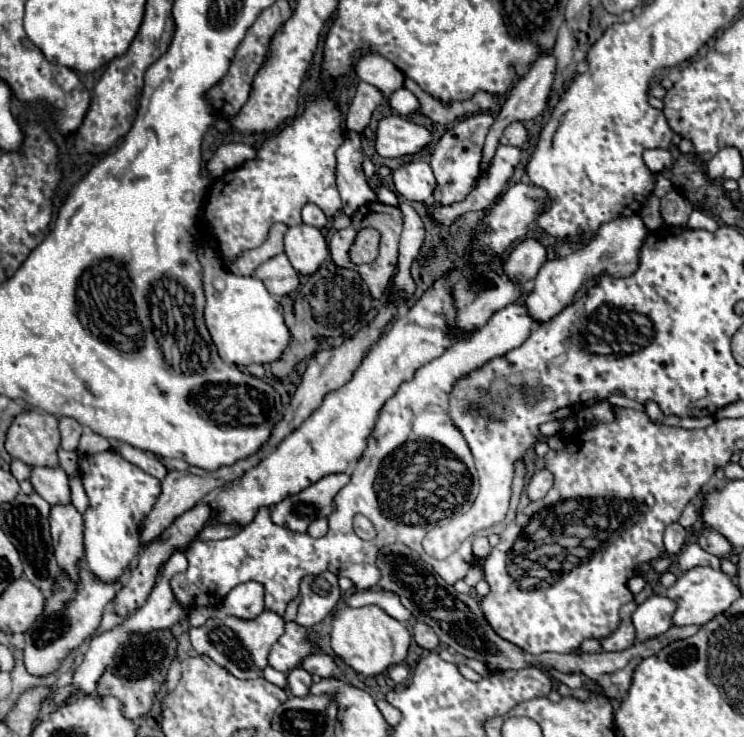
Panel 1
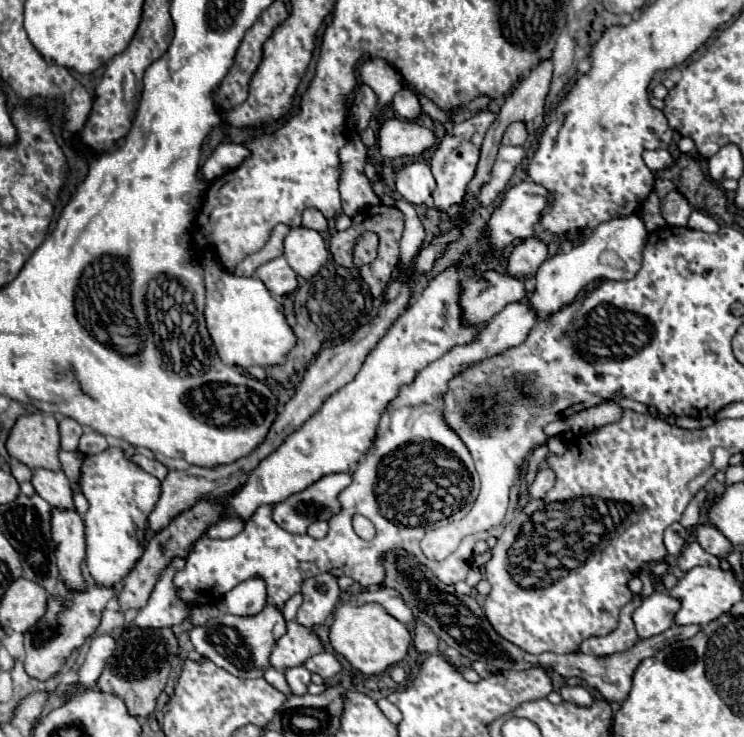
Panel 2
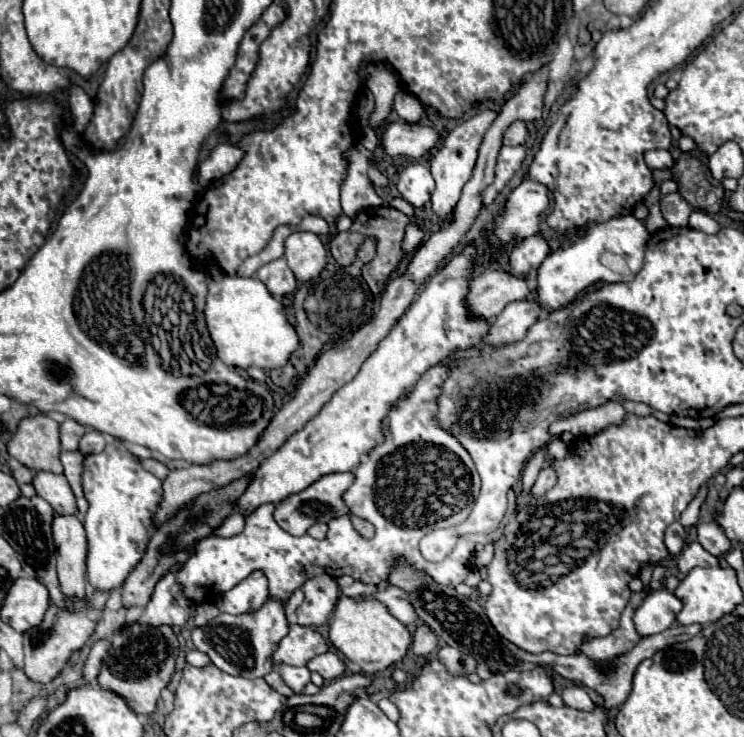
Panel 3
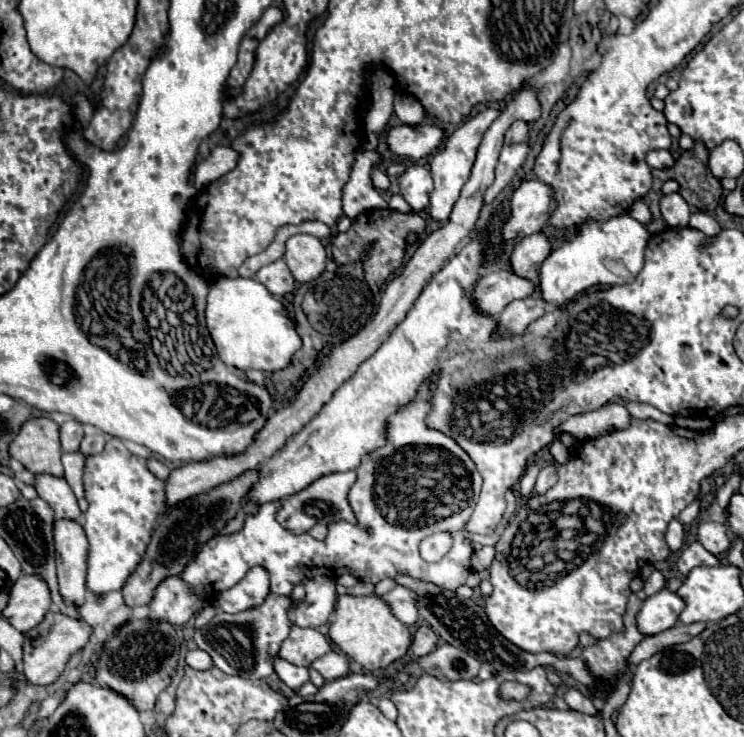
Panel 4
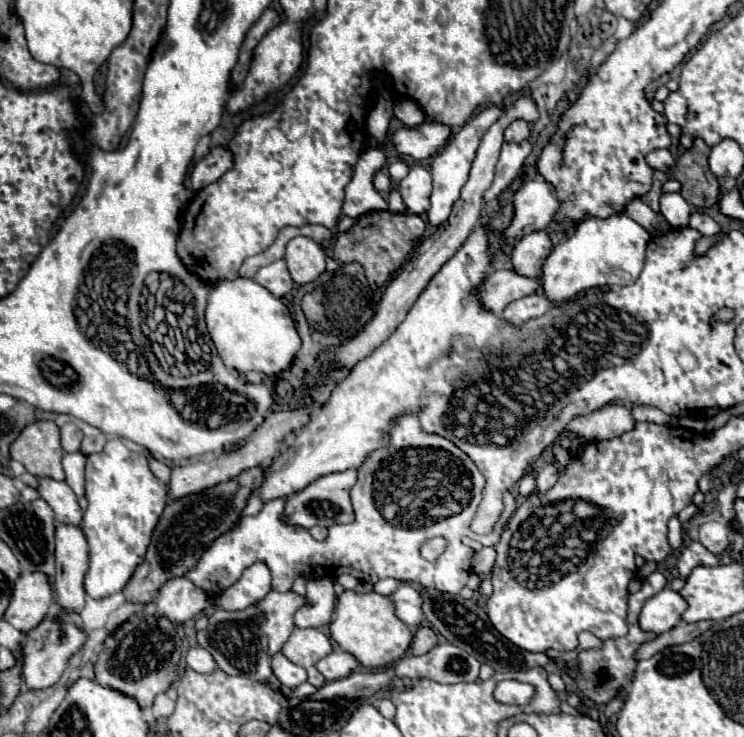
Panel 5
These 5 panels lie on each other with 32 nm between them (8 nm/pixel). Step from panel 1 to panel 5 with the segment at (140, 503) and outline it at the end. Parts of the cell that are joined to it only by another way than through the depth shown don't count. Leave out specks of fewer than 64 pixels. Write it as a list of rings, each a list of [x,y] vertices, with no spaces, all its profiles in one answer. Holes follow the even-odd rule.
[[[110,438],[102,452],[88,456],[86,498],[88,508],[84,510],[82,530],[90,546],[90,568],[84,590],[90,598],[102,600],[120,592],[134,568],[144,562],[152,530],[168,500],[168,486],[150,472],[144,454],[128,450],[120,438]]]

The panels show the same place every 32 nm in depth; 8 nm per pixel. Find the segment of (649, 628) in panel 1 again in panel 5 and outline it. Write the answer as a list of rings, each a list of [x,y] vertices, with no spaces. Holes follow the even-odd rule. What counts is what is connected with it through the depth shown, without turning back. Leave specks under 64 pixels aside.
[[[666,586],[644,604],[640,614],[640,626],[642,630],[656,632],[656,634],[668,632],[682,622],[682,612],[686,608],[688,602],[678,592]]]

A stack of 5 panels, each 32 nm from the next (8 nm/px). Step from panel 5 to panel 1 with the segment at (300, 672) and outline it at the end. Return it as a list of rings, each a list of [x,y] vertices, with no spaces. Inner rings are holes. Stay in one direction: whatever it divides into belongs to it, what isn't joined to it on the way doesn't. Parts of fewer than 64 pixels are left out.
[[[294,668],[288,672],[288,688],[294,696],[306,696],[310,692],[312,676],[304,668]]]

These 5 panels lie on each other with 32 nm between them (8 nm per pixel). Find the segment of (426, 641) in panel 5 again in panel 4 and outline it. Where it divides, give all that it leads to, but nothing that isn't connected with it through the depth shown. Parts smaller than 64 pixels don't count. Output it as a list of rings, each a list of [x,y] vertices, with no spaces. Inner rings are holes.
[[[420,626],[414,634],[414,642],[412,642],[412,652],[414,656],[424,656],[424,654],[430,654],[434,648],[436,648],[436,634],[432,632],[430,626]]]

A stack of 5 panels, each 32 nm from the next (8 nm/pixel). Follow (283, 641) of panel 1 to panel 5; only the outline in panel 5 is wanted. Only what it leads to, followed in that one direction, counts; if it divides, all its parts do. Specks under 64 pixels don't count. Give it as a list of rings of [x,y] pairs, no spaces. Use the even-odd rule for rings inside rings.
[[[296,628],[282,648],[284,656],[290,662],[302,666],[308,672],[308,682],[318,688],[326,682],[326,678],[318,672],[316,662],[322,660],[324,656],[328,656],[332,650],[334,648],[332,648],[328,636],[324,636],[320,630],[314,630],[314,628],[308,628],[308,630]]]

